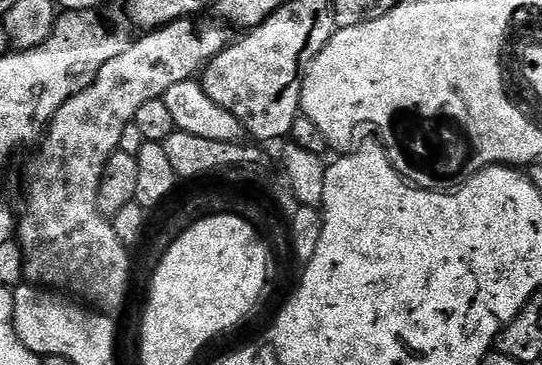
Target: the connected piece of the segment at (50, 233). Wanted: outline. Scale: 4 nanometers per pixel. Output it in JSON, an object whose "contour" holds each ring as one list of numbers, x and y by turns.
{"contour":[[191,18,178,20,172,24,166,24,163,28,157,28,140,35,143,37,141,37,136,44,135,41,128,43,126,50,121,54,117,54,117,58,109,58,109,62,105,62,105,66,101,66,101,70,93,78,93,82,89,87,81,90,77,94,73,94,73,98,69,98,69,102,65,102,61,108,57,110,54,118,52,118,50,124,47,125,37,144,39,153,27,164,27,193,23,196,23,213,20,211,17,216,17,239,23,251,23,257,25,258,23,278,26,283,48,290,66,290,72,297,94,306,104,314,115,314,115,311,126,302,127,279,131,276,131,260,127,257,129,248,128,245,121,242,121,238,117,238,114,223,109,222,108,217,101,215,99,212,99,207,97,206,97,186,101,186,101,174,105,170,105,162,109,162,111,155,117,151,119,143,121,142,121,133,124,132,127,124,134,121,137,109,139,109,144,102,153,102,154,100,160,99,165,94,165,90,169,90,169,86,177,86,177,82,185,82,186,80,198,77,201,69,213,58,217,58,217,54,221,54,221,50,225,50,228,44,232,43,233,36,230,36,232,33,228,31,222,23,214,22,215,24,207,24,203,29,199,29,195,23,196,21]]}

